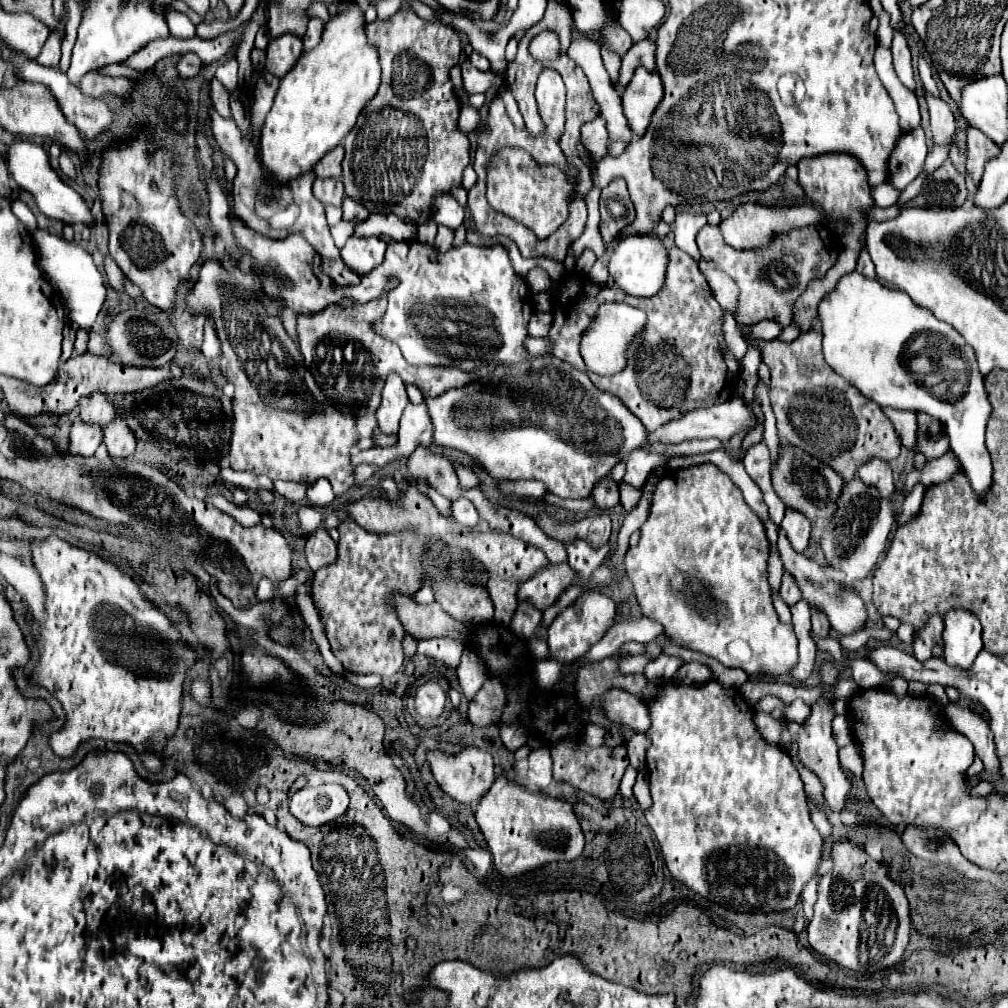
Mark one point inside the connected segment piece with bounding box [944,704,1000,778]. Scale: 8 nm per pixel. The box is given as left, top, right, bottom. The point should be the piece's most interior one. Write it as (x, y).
(975, 728)

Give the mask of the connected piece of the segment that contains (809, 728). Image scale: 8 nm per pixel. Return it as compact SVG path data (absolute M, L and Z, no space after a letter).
M816 702L812 706L812 714L810 718L804 722L804 732L802 736L798 738L798 746L800 746L800 760L802 764L806 764L810 770L814 770L822 784L824 784L824 798L826 798L826 804L828 808L834 812L834 814L840 814L844 808L846 808L846 800L848 800L848 794L852 790L852 782L850 778L846 776L846 772L842 770L840 762L838 762L838 746L832 738L832 718L834 718L834 710L830 706L830 702Z

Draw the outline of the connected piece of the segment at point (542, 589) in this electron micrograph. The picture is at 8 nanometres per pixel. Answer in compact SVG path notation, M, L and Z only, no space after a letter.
M568 564L546 566L538 574L534 574L528 582L524 582L518 590L518 600L530 600L536 608L544 610L554 604L560 592L574 582L574 572Z

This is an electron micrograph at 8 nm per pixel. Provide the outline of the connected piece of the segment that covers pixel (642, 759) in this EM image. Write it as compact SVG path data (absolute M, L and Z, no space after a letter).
M638 732L628 740L628 756L630 756L630 766L634 766L636 770L644 770L646 768L646 748L650 748L650 740L646 736L646 732Z

